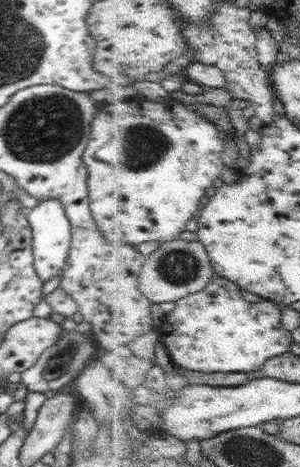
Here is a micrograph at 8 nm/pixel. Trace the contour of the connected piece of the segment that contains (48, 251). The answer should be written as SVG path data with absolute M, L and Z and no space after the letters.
M57 199L40 201L29 210L26 219L32 230L32 253L35 274L45 284L54 277L62 276L67 266L72 241L72 225L66 217L62 204Z

